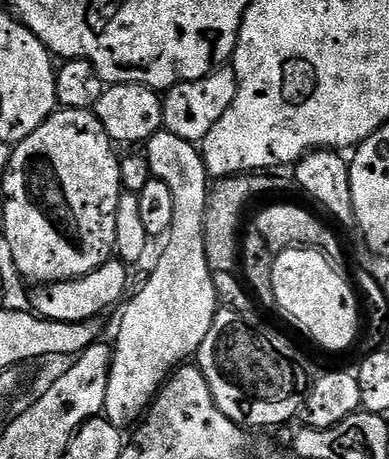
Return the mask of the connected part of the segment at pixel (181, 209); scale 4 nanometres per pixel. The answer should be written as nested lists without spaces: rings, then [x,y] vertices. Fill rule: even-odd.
[[[161,128],[158,132],[151,136],[151,138],[145,142],[144,145],[144,158],[148,164],[149,174],[155,179],[166,184],[166,187],[170,190],[170,195],[173,196],[173,218],[171,219],[171,226],[169,227],[164,243],[166,243],[157,263],[153,269],[150,277],[143,282],[140,292],[133,294],[129,301],[125,304],[125,311],[120,319],[120,327],[118,329],[118,337],[116,339],[116,345],[113,346],[113,357],[111,365],[111,373],[107,379],[107,391],[106,391],[106,403],[104,404],[103,416],[107,418],[112,426],[119,429],[127,429],[126,427],[133,425],[141,418],[141,415],[145,412],[145,409],[149,406],[150,398],[159,390],[160,386],[166,381],[169,375],[173,372],[173,369],[180,364],[183,364],[186,360],[189,360],[192,356],[195,356],[197,350],[200,349],[202,340],[206,337],[210,327],[213,325],[213,320],[216,318],[216,314],[219,310],[219,297],[217,295],[216,288],[214,287],[212,271],[209,264],[206,263],[205,255],[205,235],[204,235],[204,215],[205,207],[208,202],[208,190],[210,188],[210,178],[208,171],[205,167],[203,154],[201,150],[191,141],[180,139],[178,135],[174,135],[172,132],[165,128]]]

